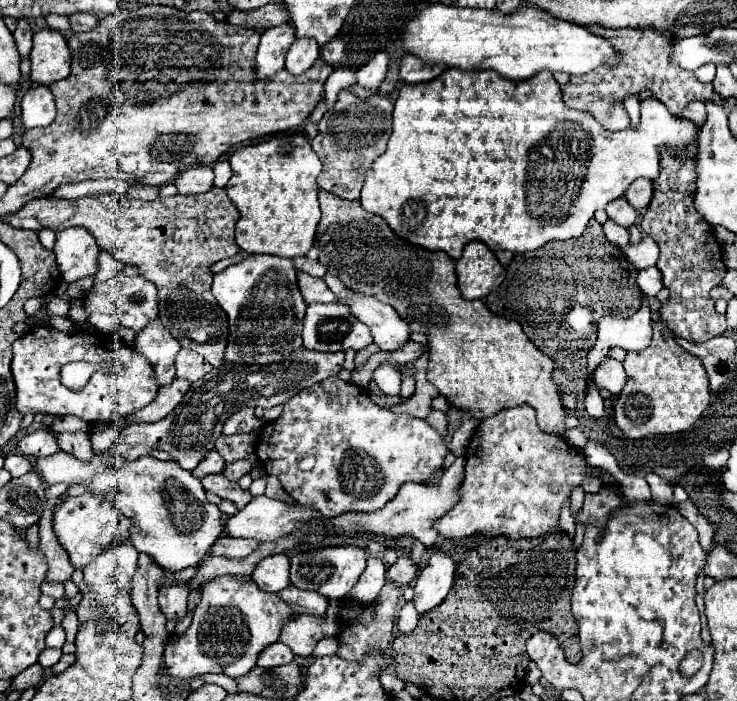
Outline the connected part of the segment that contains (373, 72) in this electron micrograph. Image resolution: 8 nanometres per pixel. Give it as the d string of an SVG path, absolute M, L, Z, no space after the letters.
M378 51L362 69L358 69L358 73L356 73L358 85L368 87L368 89L378 89L386 77L388 63L390 63L390 59L388 59L386 51Z

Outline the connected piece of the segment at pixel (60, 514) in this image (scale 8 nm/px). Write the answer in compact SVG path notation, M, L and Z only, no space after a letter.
M84 493L80 497L68 499L54 511L54 531L70 555L70 561L76 569L84 569L96 555L106 551L118 537L130 539L128 519L116 511L116 503L112 499L104 499L104 495Z

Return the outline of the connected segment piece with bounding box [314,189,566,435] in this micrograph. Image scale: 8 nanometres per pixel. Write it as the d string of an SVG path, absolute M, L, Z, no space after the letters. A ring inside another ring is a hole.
M318 191L318 201L322 209L322 219L318 223L316 231L316 241L314 247L320 249L320 259L328 259L328 269L332 275L338 275L346 287L350 289L366 289L368 295L380 299L382 303L392 305L398 315L410 323L412 331L422 331L428 337L430 345L430 355L428 355L428 367L426 367L426 377L428 381L458 409L472 413L476 419L484 421L492 415L496 415L502 409L518 407L518 405L530 405L536 411L538 417L538 427L546 433L554 435L564 435L566 425L566 409L562 405L562 393L558 385L552 381L552 371L554 363L550 357L546 357L522 331L522 325L510 319L504 319L500 315L494 315L482 301L466 301L462 299L458 287L456 287L456 271L454 271L454 261L444 253L432 253L426 249L420 249L416 245L406 243L398 235L392 233L392 229L384 223L382 217L372 215L362 209L358 201L346 201L340 199L328 191ZM330 229L342 229L346 231L346 237L332 239ZM356 249L356 267L342 263L342 257L348 257L348 251ZM378 253L378 263L368 267L366 255Z

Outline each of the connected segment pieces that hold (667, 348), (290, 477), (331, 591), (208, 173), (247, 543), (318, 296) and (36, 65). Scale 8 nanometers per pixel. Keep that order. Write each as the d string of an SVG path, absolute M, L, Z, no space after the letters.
M662 321L654 323L654 337L652 337L650 347L646 347L644 351L628 351L624 359L624 369L628 373L628 383L624 385L622 393L618 395L614 403L614 421L630 439L688 431L702 417L704 409L710 403L708 401L710 387L708 387L708 375L704 371L704 365L700 363L700 359L696 359L694 355L686 353L680 345L676 345L672 331Z
M328 377L292 399L284 403L282 415L266 423L260 431L256 455L260 459L262 469L268 475L276 475L282 487L290 493L290 497L300 503L318 509L322 515L338 517L348 511L364 511L372 513L382 509L390 499L396 497L396 491L408 483L428 483L434 473L442 469L442 461L448 449L444 437L436 433L424 419L412 415L398 415L388 409L378 407L366 389L346 383L340 377Z
M322 547L322 549L310 549L302 551L292 557L292 569L290 579L294 587L302 587L308 591L318 591L328 599L342 599L360 579L364 567L366 567L368 555L360 547Z
M196 165L186 169L176 177L176 187L180 195L196 195L196 193L206 193L214 185L214 173L210 165Z
M220 537L212 549L210 555L220 555L220 557L230 557L230 559L244 559L248 557L254 549L258 547L256 539L232 539L232 537Z
M304 271L298 273L298 287L306 303L334 303L336 295L328 289L324 279L316 279Z
M42 29L34 33L34 47L30 53L30 77L38 85L50 85L70 75L70 49L60 31Z

